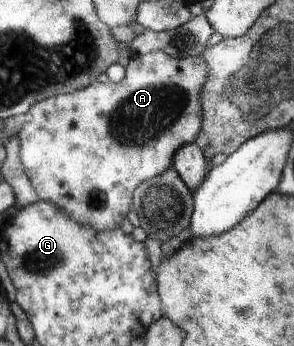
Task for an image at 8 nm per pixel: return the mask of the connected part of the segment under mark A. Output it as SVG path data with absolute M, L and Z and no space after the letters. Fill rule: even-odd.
M153 51L145 55L132 53L131 59L125 67L125 73L125 78L121 83L113 83L111 80L107 81L107 83L100 83L96 80L88 87L74 93L53 95L48 99L43 99L43 101L38 102L27 113L19 117L21 121L21 131L18 133L19 157L23 165L23 171L29 177L33 191L37 193L38 200L55 203L57 209L61 209L73 221L77 221L83 227L88 226L96 229L96 231L119 229L119 225L123 223L123 219L127 217L127 213L131 209L133 191L136 191L136 188L140 187L141 183L165 173L173 165L173 155L187 143L195 142L195 139L200 137L200 133L204 129L203 104L200 96L205 79L208 79L208 65L201 56L172 57L167 55L167 53L163 53L163 51Z

